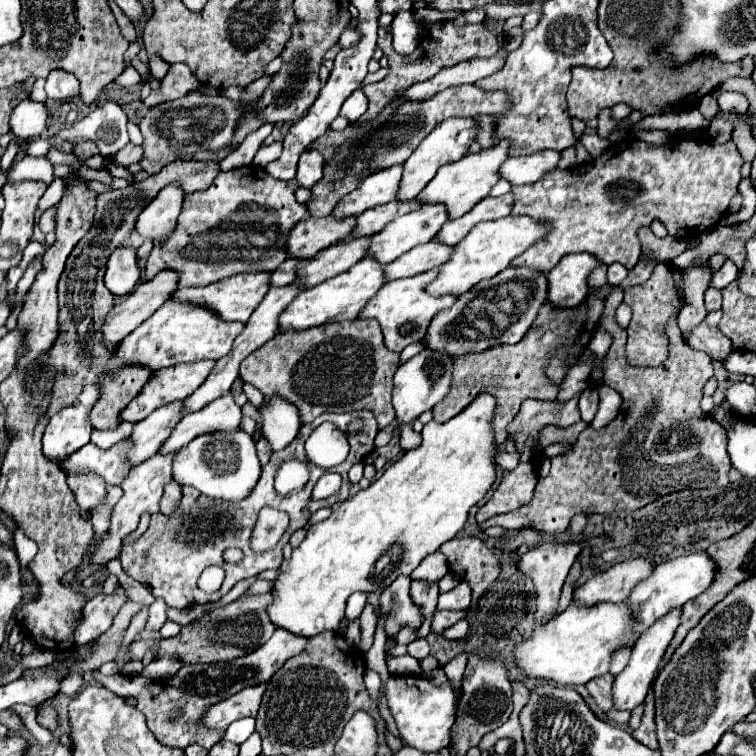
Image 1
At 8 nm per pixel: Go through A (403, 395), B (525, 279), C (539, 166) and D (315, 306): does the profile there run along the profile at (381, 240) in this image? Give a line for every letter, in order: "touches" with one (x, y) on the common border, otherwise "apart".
A: apart
B: apart
C: apart
D: touches (378, 259)

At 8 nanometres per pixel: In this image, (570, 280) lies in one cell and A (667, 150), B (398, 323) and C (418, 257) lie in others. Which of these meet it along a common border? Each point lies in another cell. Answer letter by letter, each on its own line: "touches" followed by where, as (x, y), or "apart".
A: touches (577, 252)
B: apart
C: apart

